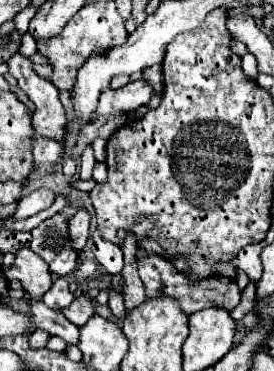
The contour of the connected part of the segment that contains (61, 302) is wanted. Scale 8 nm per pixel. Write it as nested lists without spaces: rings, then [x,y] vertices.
[[[63,277],[58,278],[52,284],[52,288],[44,294],[44,304],[48,308],[52,308],[52,310],[64,310],[64,308],[68,308],[72,304],[72,300],[74,300],[74,296],[70,294],[68,282]]]

